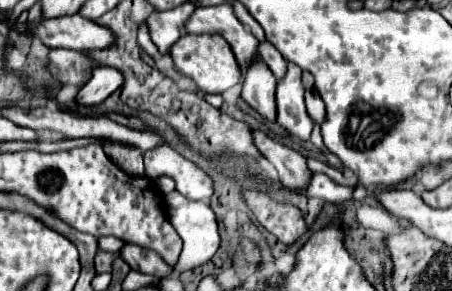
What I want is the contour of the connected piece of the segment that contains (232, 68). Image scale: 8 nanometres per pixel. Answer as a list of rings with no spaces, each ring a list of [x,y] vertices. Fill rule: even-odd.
[[[186,33],[170,47],[168,53],[174,61],[174,67],[182,75],[190,77],[202,93],[224,93],[226,89],[234,87],[240,81],[240,67],[238,67],[234,53],[224,37]]]

